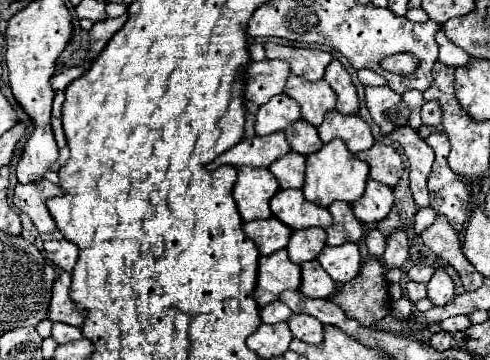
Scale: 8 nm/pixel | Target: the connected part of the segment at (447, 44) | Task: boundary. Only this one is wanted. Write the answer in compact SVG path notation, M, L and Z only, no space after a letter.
M440 28L438 32L436 32L436 44L438 44L438 48L440 48L440 62L444 62L444 64L448 64L448 66L464 66L466 62L468 62L468 54L464 54L464 50L460 50L456 44L452 44L448 38L446 38L446 34L444 34L444 28Z

